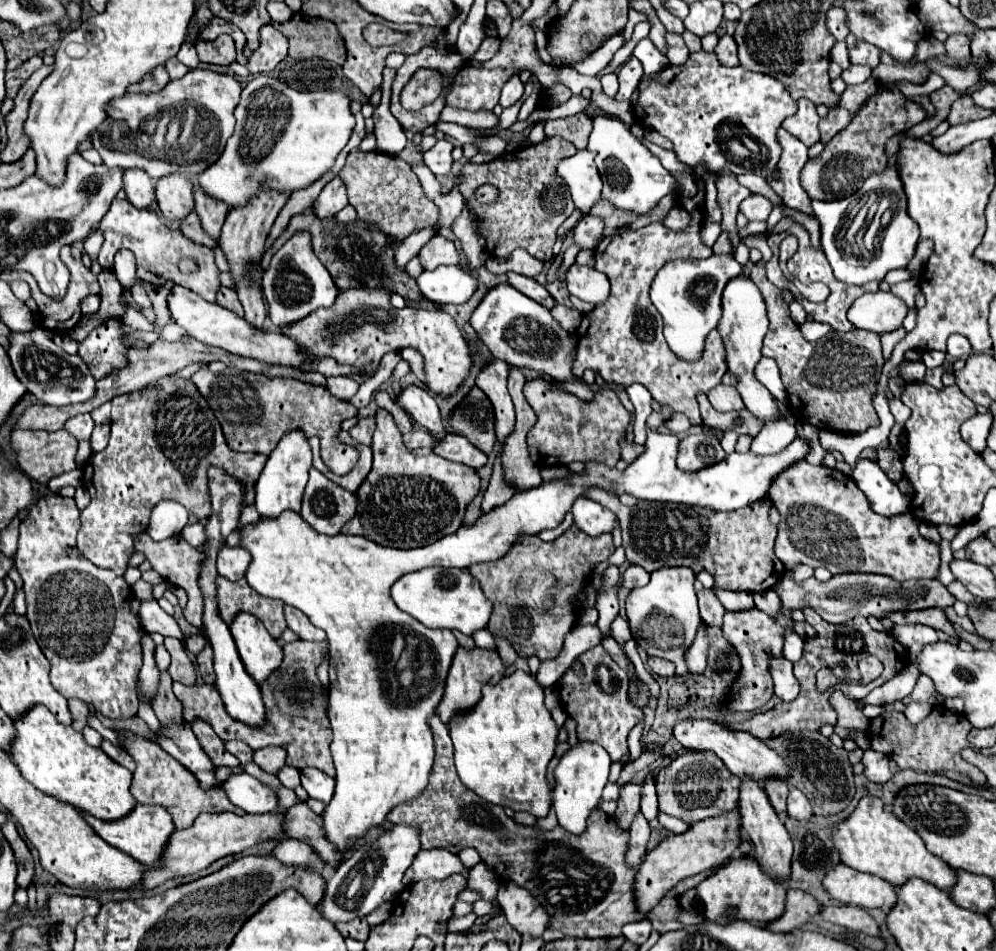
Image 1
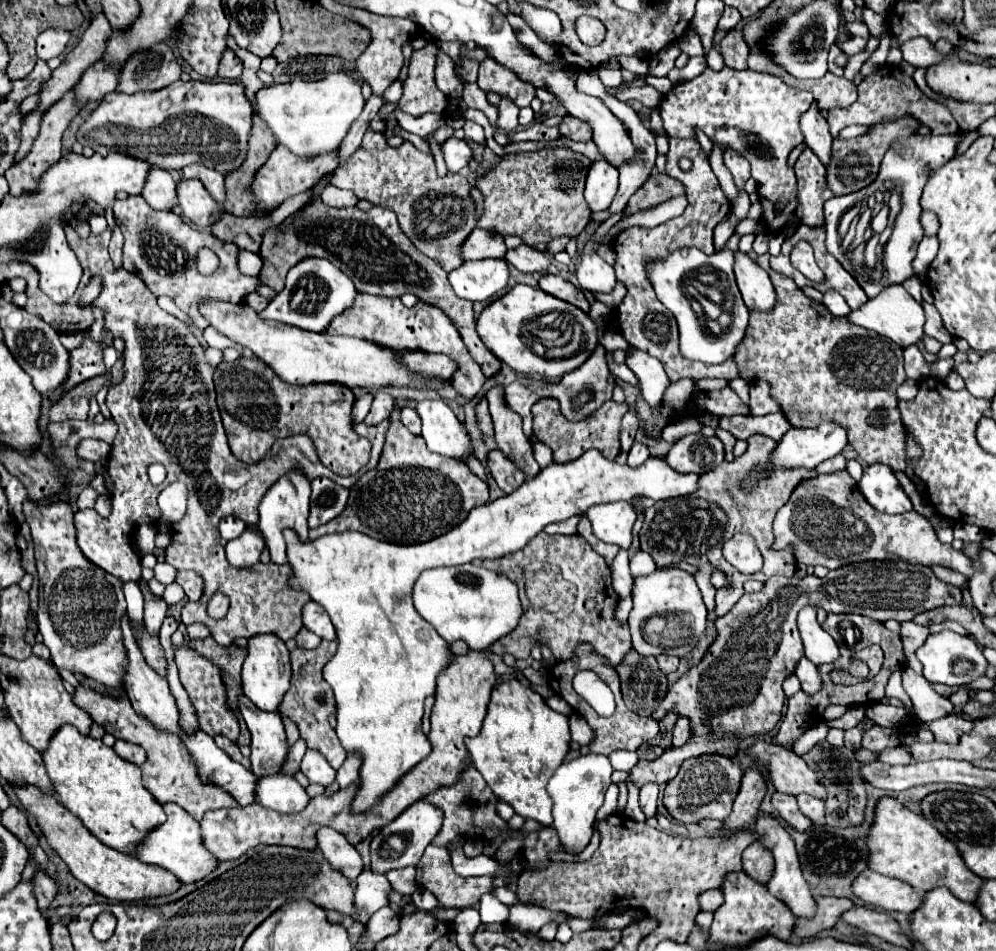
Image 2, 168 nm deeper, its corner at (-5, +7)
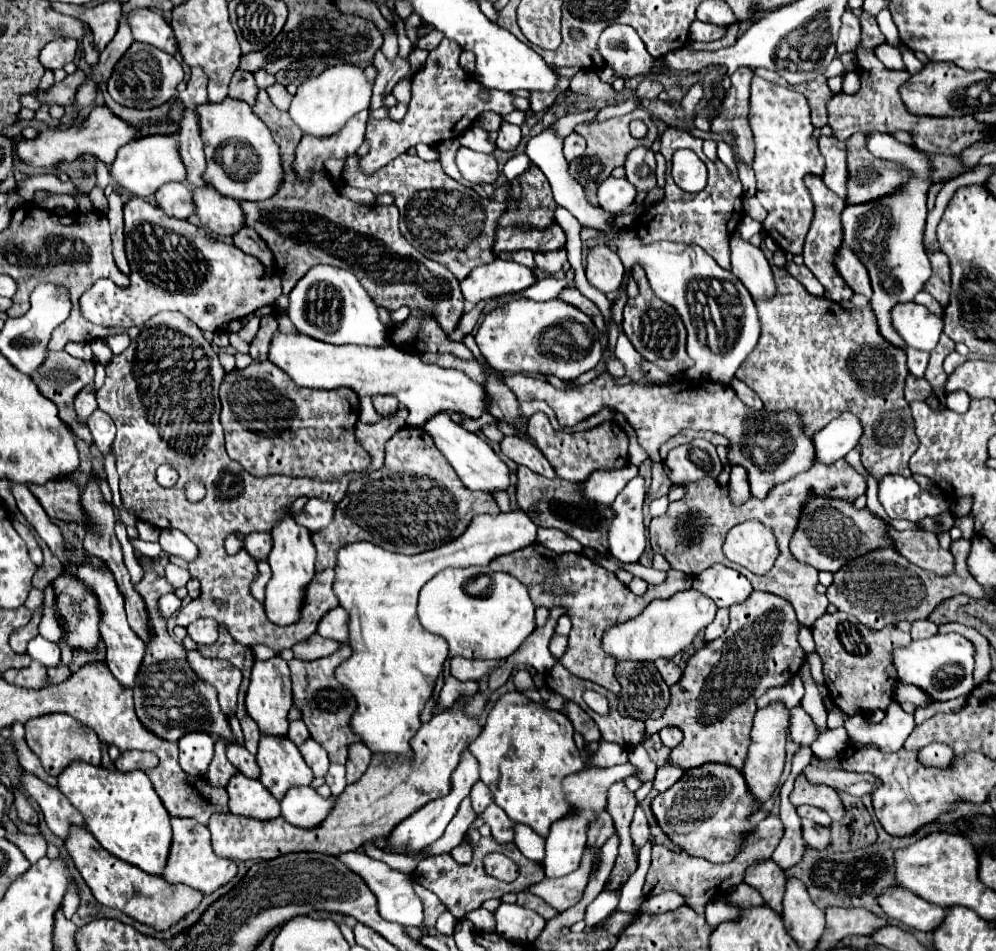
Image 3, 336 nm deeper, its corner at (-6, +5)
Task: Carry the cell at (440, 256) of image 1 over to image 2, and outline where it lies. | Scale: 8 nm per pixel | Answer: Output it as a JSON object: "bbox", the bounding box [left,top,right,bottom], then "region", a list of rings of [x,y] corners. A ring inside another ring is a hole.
{"bbox":[461,228,505,260],"region":[[[475,228],[461,244],[463,260],[481,260],[481,258],[503,258],[505,244],[499,234],[491,234],[487,230]]]}

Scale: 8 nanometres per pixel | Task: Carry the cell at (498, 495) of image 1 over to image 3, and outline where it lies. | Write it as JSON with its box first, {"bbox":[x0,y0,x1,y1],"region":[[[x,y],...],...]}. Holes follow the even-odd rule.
{"bbox":[500,436,556,478],"region":[[[504,436],[500,446],[502,446],[502,452],[512,462],[530,468],[534,474],[540,474],[544,478],[556,478],[556,472],[552,470],[550,462],[532,442],[524,442],[522,438],[516,438],[516,436]]]}

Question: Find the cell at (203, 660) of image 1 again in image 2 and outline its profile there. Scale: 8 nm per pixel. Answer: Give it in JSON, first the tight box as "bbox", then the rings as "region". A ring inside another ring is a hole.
{"bbox":[189,636,251,746],"region":[[[211,636],[205,640],[191,640],[189,644],[195,652],[199,652],[201,656],[205,656],[207,660],[211,660],[215,666],[219,666],[221,670],[221,680],[225,686],[225,694],[227,694],[227,706],[229,710],[237,716],[239,726],[241,726],[241,734],[237,744],[239,746],[249,746],[251,744],[251,734],[245,726],[245,722],[235,706],[237,694],[241,690],[241,664],[247,656],[245,648],[235,648],[235,646],[219,646]]]}

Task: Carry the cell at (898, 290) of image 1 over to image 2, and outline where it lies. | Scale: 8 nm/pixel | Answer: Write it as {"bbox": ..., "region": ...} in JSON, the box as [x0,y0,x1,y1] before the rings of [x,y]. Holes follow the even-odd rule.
{"bbox":[921,302,953,342],"region":[[[921,302],[921,308],[923,308],[923,312],[925,312],[925,326],[923,326],[923,330],[925,330],[925,334],[927,336],[933,336],[935,340],[939,340],[939,342],[951,342],[953,338],[949,336],[949,334],[945,334],[945,328],[943,328],[943,324],[941,324],[941,316],[939,316],[939,312],[937,312],[937,308],[933,306],[933,304],[927,304],[927,302]]]}

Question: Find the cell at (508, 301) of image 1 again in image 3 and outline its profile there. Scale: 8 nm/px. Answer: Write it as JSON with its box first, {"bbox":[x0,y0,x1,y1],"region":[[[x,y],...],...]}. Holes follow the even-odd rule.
{"bbox":[474,298,604,380],"region":[[[520,298],[496,308],[484,318],[474,340],[486,362],[498,372],[554,374],[560,380],[572,380],[596,368],[604,354],[594,322],[582,310],[558,298],[548,302]]]}

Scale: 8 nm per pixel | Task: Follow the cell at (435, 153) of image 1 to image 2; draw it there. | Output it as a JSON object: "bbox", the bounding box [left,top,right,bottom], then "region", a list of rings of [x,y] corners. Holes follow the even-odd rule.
{"bbox":[441,138,473,172],"region":[[[457,138],[445,140],[441,144],[441,150],[443,150],[443,158],[445,158],[445,164],[447,164],[449,172],[457,172],[457,170],[465,168],[469,158],[473,156],[469,144],[463,142],[463,140],[457,140]]]}

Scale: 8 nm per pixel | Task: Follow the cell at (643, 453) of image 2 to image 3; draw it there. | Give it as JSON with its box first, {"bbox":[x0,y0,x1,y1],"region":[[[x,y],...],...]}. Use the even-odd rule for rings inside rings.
{"bbox":[608,476,646,562],"region":[[[636,476],[624,486],[612,504],[616,518],[612,520],[608,542],[612,556],[620,562],[638,562],[646,550],[646,528],[642,516],[644,490],[644,478]]]}

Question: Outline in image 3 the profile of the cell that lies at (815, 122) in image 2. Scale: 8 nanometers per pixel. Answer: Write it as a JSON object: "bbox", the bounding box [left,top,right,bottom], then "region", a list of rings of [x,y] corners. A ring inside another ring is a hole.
{"bbox":[820,136,848,198],"region":[[[820,136],[820,152],[826,160],[826,172],[824,172],[824,184],[838,194],[840,198],[848,198],[846,192],[846,182],[848,182],[848,166],[846,166],[846,144],[836,140],[836,138],[828,138],[828,136]]]}

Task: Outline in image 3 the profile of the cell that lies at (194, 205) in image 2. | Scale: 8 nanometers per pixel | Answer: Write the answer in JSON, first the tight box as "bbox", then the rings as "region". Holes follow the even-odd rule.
{"bbox":[194,186,244,236],"region":[[[202,186],[194,188],[194,204],[196,214],[202,224],[210,228],[218,236],[234,236],[240,228],[244,228],[244,210],[232,198],[220,198],[212,188]]]}

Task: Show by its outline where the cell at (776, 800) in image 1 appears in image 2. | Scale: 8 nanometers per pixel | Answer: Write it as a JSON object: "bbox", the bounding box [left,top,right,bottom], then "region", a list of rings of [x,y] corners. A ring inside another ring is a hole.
{"bbox":[771,792,813,832],"region":[[[773,792],[771,802],[773,802],[775,810],[779,812],[779,816],[781,816],[791,828],[795,828],[795,830],[799,830],[799,832],[805,832],[805,830],[813,824],[811,820],[807,820],[807,816],[803,816],[803,814],[799,812],[795,796],[783,794],[783,792]]]}

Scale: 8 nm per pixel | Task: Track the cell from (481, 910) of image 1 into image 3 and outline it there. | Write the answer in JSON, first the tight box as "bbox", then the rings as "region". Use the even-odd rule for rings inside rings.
{"bbox":[586,890,620,928],"region":[[[604,890],[600,892],[600,896],[588,906],[588,912],[586,912],[586,926],[592,928],[596,922],[604,920],[608,914],[612,914],[618,906],[618,898],[620,898],[620,890]]]}

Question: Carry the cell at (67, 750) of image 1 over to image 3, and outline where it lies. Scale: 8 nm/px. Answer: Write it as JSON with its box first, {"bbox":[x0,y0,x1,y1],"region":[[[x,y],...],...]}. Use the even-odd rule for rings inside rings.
{"bbox":[58,762,172,876],"region":[[[74,762],[58,776],[58,790],[84,814],[86,828],[104,850],[146,874],[162,876],[172,844],[170,814],[144,772],[134,770],[120,774],[118,770],[110,772],[104,766]]]}

